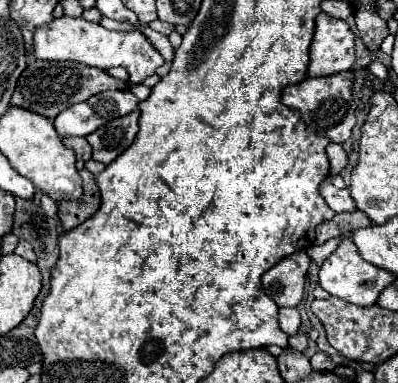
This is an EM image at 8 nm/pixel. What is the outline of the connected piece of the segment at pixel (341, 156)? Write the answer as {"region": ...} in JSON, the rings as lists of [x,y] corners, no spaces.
{"region":[[[331,143],[331,145],[327,147],[327,157],[329,157],[329,163],[331,163],[331,175],[339,173],[339,171],[347,165],[347,153],[345,153],[343,145]]]}

